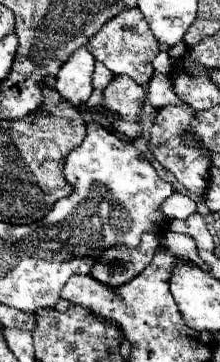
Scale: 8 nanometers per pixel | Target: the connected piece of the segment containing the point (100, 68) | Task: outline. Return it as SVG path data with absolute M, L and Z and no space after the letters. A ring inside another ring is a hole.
M96 63L96 69L94 69L94 79L92 79L94 89L104 89L104 87L110 83L112 75L114 75L114 73L112 73L110 69L106 69L102 63Z

